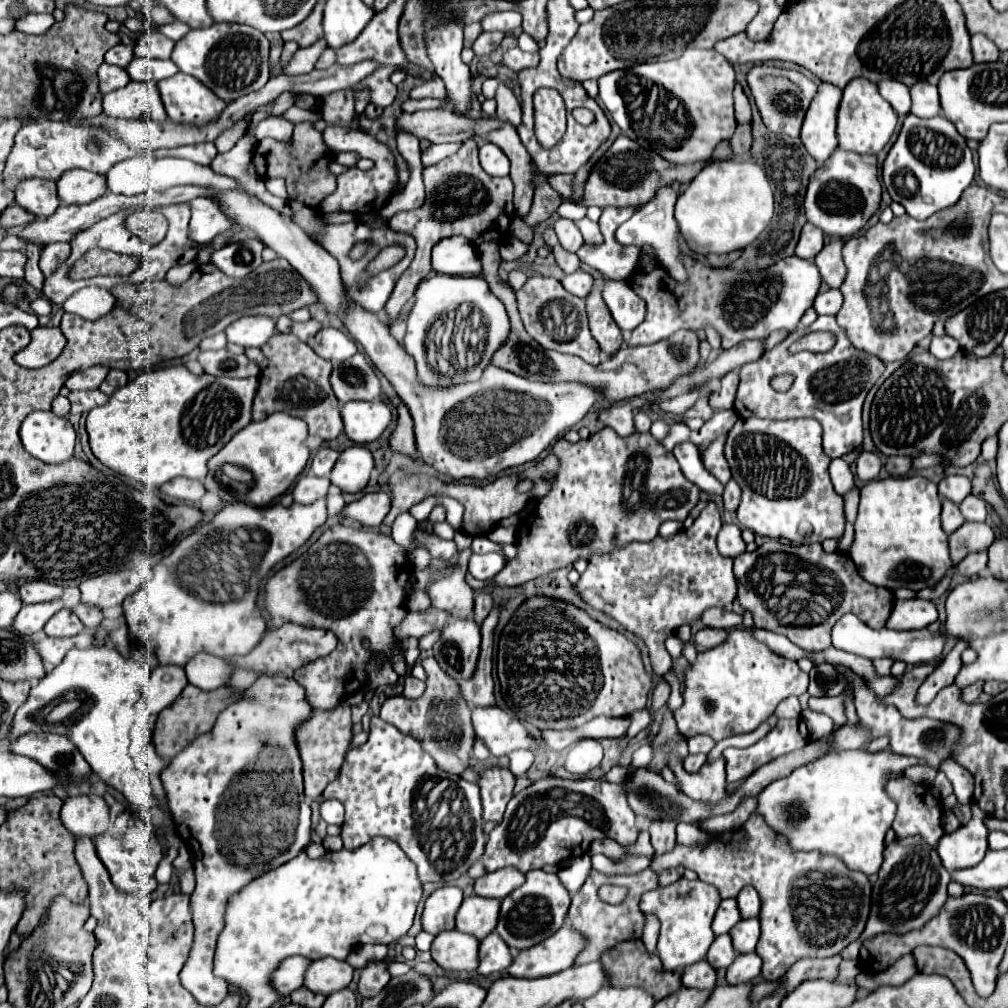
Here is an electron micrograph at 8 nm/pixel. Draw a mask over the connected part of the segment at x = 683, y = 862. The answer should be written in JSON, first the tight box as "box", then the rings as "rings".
{"box":[649,812,871,982],"rings":[[[757,812],[749,816],[749,820],[737,828],[727,832],[707,832],[707,842],[703,846],[683,846],[675,844],[671,852],[661,856],[653,856],[649,868],[657,874],[669,868],[683,866],[687,870],[695,870],[697,876],[715,886],[721,898],[735,896],[745,884],[753,886],[761,896],[761,938],[757,942],[757,954],[763,960],[761,976],[769,982],[779,980],[797,960],[801,958],[829,958],[837,956],[847,944],[855,942],[865,930],[865,922],[871,910],[871,882],[865,874],[847,870],[841,858],[833,854],[813,852],[795,852],[783,834],[777,834],[771,826],[765,824],[763,816]]]}

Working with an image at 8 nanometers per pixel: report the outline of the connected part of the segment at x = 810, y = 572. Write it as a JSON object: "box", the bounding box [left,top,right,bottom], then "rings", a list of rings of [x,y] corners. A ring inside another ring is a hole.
{"box":[735,544,895,652],"rings":[[[775,544],[773,552],[771,548],[767,552],[765,548],[745,552],[735,558],[735,578],[737,578],[737,600],[743,606],[743,610],[755,614],[753,618],[755,628],[765,628],[783,634],[793,644],[813,652],[831,646],[831,628],[843,614],[851,612],[857,618],[861,618],[867,626],[883,628],[895,604],[895,594],[891,590],[869,586],[869,582],[863,582],[855,564],[845,552],[827,554],[821,548],[821,544],[805,544],[801,548]],[[799,572],[805,572],[803,584],[795,588],[795,592],[789,592],[791,586],[795,586],[793,584],[795,574]],[[813,618],[823,618],[823,622],[815,624]]]}

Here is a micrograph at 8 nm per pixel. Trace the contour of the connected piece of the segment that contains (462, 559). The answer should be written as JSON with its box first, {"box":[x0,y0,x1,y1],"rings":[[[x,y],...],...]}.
{"box":[429,550,475,618],"rings":[[[463,550],[459,556],[459,570],[453,572],[449,578],[443,578],[429,586],[433,606],[445,610],[451,618],[473,618],[475,590],[465,582],[469,556],[471,550]]]}

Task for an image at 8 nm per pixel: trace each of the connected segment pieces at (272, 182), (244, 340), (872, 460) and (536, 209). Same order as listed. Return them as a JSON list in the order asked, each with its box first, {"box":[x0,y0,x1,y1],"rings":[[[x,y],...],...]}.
[{"box":[265,178,287,199],"rings":[[[265,178],[265,186],[267,186],[267,190],[271,192],[271,194],[275,194],[275,196],[279,196],[279,198],[287,199],[287,191],[286,185],[281,178],[277,180],[277,178]]]},{"box":[225,316,275,348],"rings":[[[243,316],[225,328],[229,342],[243,348],[261,348],[275,332],[275,320],[263,316]]]},{"box":[857,452,883,482],"rings":[[[861,452],[857,458],[857,476],[865,482],[873,480],[879,476],[881,466],[883,466],[883,462],[875,452]]]},{"box":[521,172,563,228],"rings":[[[537,172],[537,188],[535,188],[535,198],[533,198],[533,206],[529,210],[527,216],[523,216],[521,220],[535,228],[537,224],[545,222],[547,218],[551,218],[555,214],[555,210],[559,208],[559,204],[563,202],[561,196],[547,184],[547,176],[543,176],[541,172]]]}]

